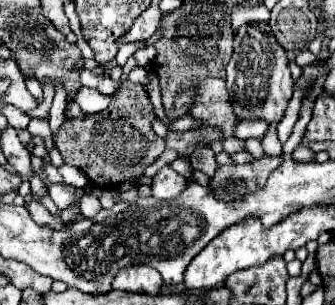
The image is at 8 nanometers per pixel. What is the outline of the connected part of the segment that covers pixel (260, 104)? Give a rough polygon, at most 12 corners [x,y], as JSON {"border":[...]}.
{"border":[[268,22],[234,36],[234,114],[278,124],[294,92]]}

